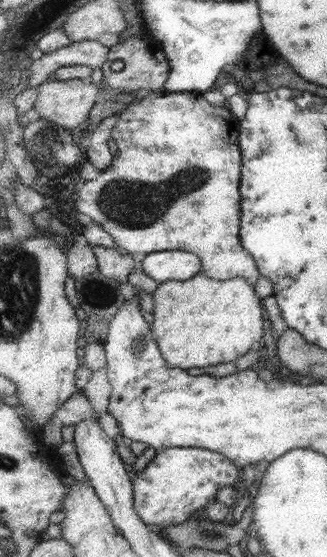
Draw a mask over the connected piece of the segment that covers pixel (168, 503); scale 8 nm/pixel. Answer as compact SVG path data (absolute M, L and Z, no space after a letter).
M174 447L162 449L140 473L131 474L133 485L134 508L140 519L147 524L160 527L180 524L188 520L197 510L205 509L216 503L218 490L224 486L235 486L238 479L238 468L224 455L196 447Z

